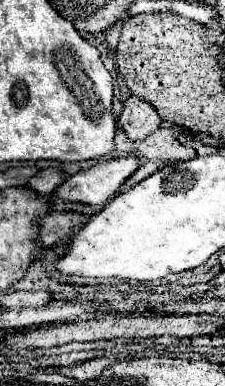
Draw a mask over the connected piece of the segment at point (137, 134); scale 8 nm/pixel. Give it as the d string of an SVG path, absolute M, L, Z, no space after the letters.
M129 97L123 103L123 109L121 109L117 121L131 141L141 141L147 135L151 135L155 129L161 127L161 119L159 119L157 111L153 109L153 105L143 103L137 97Z

